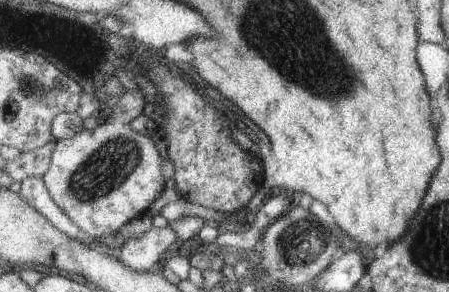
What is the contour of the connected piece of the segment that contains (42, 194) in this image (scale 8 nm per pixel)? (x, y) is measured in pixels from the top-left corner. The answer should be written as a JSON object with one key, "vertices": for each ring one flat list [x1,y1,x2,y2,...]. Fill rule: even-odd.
{"vertices":[[29,178,21,185,19,193,26,202,34,205,46,218,49,218,70,238,81,239,83,231,51,197,44,178]]}

